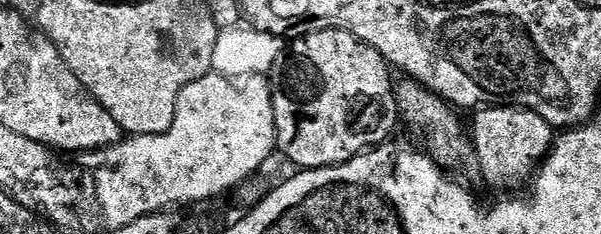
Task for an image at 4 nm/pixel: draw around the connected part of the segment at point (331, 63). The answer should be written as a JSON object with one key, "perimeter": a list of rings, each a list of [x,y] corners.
{"perimeter":[[[324,31],[323,33],[311,33],[310,35],[304,35],[301,39],[292,40],[288,44],[287,50],[284,52],[283,58],[278,62],[277,66],[273,68],[271,72],[271,78],[269,79],[269,88],[271,89],[271,97],[273,98],[273,108],[275,109],[275,129],[277,130],[277,151],[280,154],[285,154],[291,162],[294,163],[294,168],[297,169],[312,169],[314,167],[337,167],[341,163],[346,163],[354,159],[356,155],[364,155],[365,152],[373,150],[375,147],[380,147],[386,142],[385,139],[389,134],[392,133],[396,127],[399,127],[399,116],[397,114],[397,102],[393,96],[393,89],[395,86],[394,76],[389,76],[391,74],[391,68],[388,63],[385,62],[385,58],[380,55],[375,49],[371,49],[365,43],[360,43],[355,37],[351,37],[351,33],[343,33],[342,31]]]}

